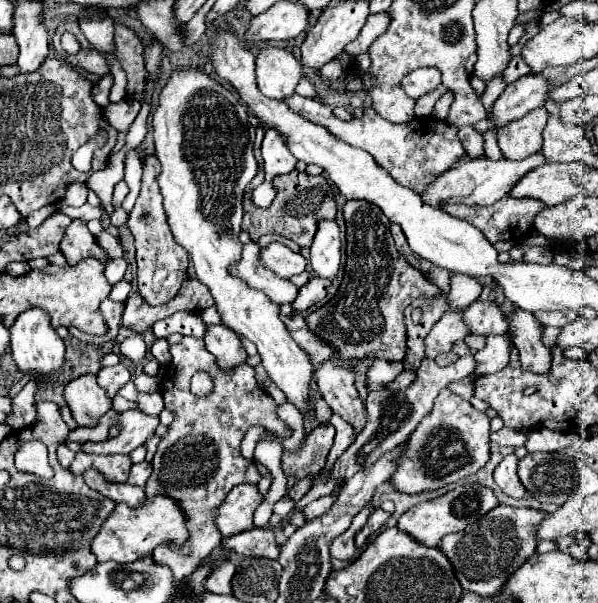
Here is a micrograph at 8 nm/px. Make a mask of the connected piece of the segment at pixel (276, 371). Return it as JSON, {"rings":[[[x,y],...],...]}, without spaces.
{"rings":[[[178,67],[172,71],[158,97],[152,125],[156,157],[162,163],[158,185],[164,195],[164,209],[174,239],[190,253],[196,277],[210,289],[222,323],[256,345],[262,367],[272,383],[286,395],[288,403],[296,405],[298,411],[306,415],[310,409],[312,381],[308,353],[288,335],[280,319],[280,307],[260,289],[248,287],[244,279],[230,273],[242,249],[238,235],[244,189],[258,171],[252,153],[254,127],[248,121],[246,107],[240,103],[238,95],[204,71]]]}

